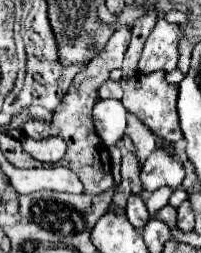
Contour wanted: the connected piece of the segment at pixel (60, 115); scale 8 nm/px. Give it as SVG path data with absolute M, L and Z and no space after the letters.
M120 26L112 34L112 38L108 40L104 50L96 58L90 60L90 66L86 66L86 70L82 74L78 74L78 78L74 78L74 82L70 86L70 92L62 98L62 102L54 110L54 118L50 122L52 124L52 134L68 136L70 146L68 146L66 156L60 160L60 164L78 174L78 178L84 184L86 194L102 194L102 192L110 190L110 186L114 186L114 178L110 180L112 168L110 168L108 148L98 138L98 134L94 130L94 124L92 124L92 106L98 102L98 92L96 90L108 80L110 70L122 66L122 58L124 58L124 52L128 48L128 42L130 42L130 30L126 26Z

